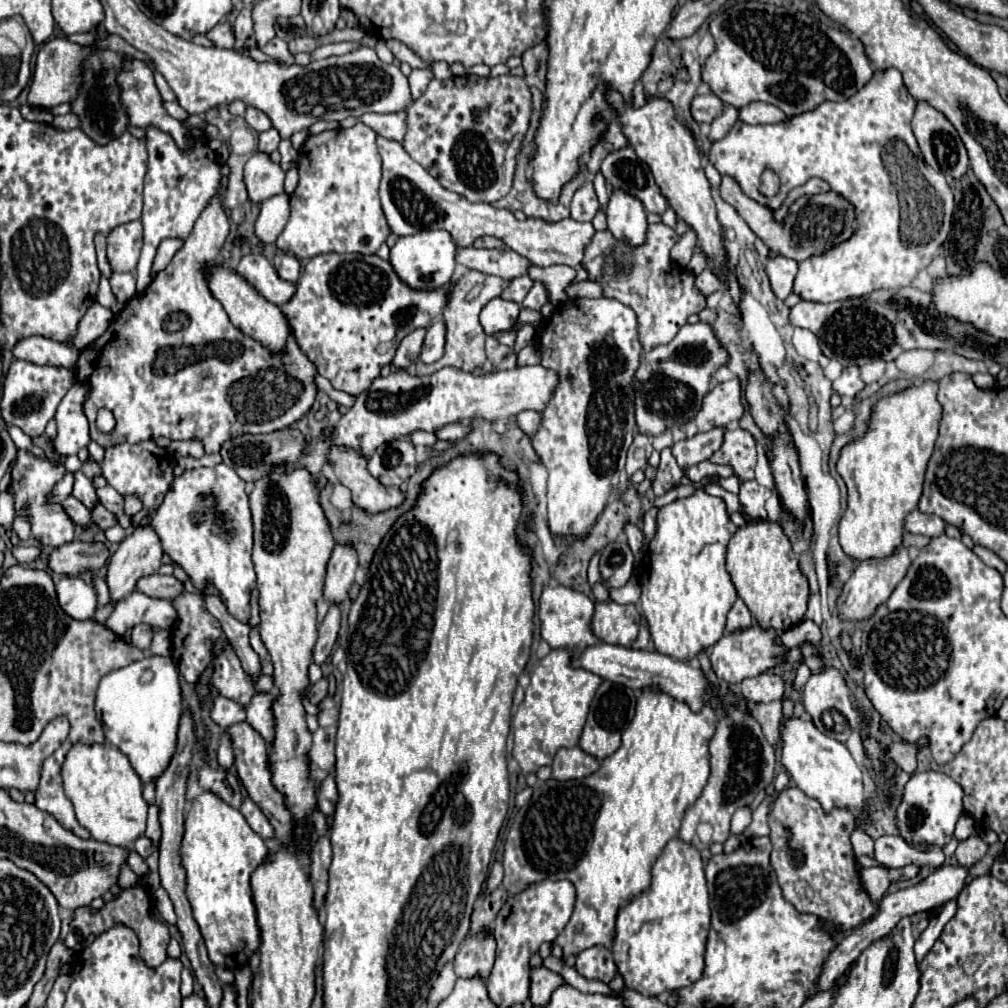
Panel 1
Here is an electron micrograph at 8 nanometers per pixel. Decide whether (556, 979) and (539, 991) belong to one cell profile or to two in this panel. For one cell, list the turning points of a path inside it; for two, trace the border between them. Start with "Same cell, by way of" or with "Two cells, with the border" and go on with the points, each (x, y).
Same cell, by way of (547, 987)

